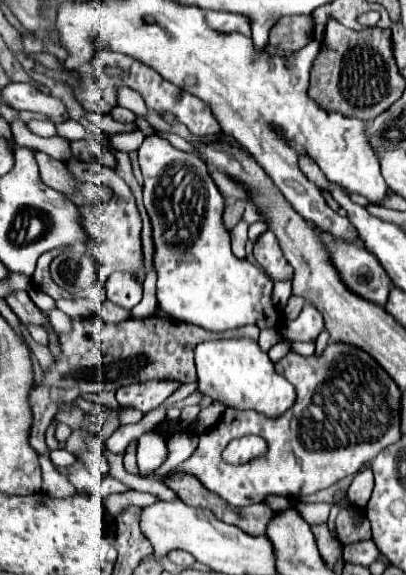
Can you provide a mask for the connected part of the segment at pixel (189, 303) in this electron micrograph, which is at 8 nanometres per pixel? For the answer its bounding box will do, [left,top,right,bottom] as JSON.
[138,136,284,332]

